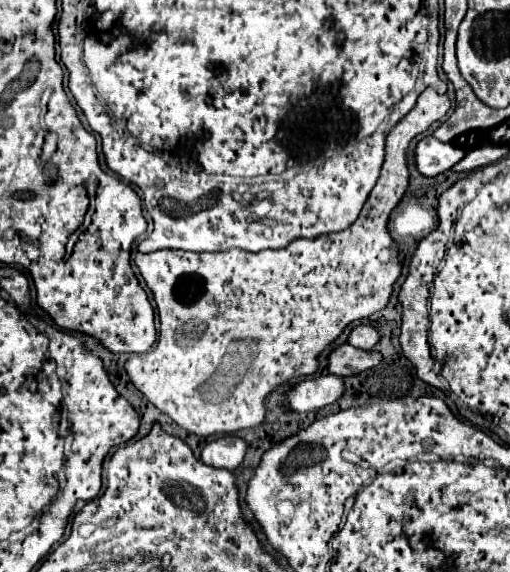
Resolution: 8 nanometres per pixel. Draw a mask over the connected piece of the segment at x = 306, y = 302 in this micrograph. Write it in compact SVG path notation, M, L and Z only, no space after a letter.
M433 87L419 95L417 105L387 135L387 155L381 177L363 205L359 219L347 227L347 231L319 235L319 239L297 239L279 251L249 253L243 249L229 249L217 253L191 253L159 249L153 253L137 253L135 265L155 297L161 331L159 343L149 355L131 355L127 359L125 371L131 383L161 413L169 415L181 429L193 435L231 435L245 427L259 427L267 415L265 399L273 389L295 377L315 375L319 369L319 353L331 345L351 321L369 317L387 307L393 295L393 283L403 269L397 257L399 253L395 253L397 245L387 233L387 217L403 199L409 185L407 147L417 135L441 121L449 109L449 97L439 95Z

